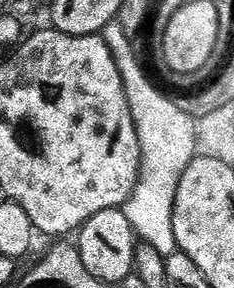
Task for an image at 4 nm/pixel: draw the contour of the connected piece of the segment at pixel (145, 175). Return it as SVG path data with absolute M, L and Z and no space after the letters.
M118 22L105 25L101 35L107 41L109 50L117 62L117 70L123 79L141 150L139 180L135 184L133 194L121 210L125 218L129 218L129 226L133 226L136 237L142 243L153 246L157 254L168 257L177 250L173 234L173 210L177 198L177 186L181 186L185 170L197 159L199 146L197 127L195 128L197 120L186 107L182 108L177 101L170 100L147 77L147 72L143 69L134 46L131 45L134 44L132 37L127 36L125 30L121 30Z

